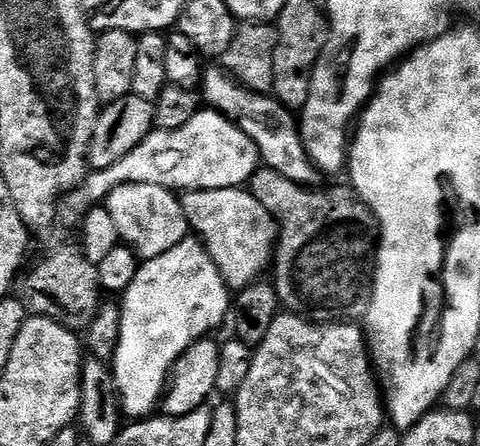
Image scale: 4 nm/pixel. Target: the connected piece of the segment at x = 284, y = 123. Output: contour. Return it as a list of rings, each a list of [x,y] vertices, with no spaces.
[[[220,65],[205,66],[198,91],[203,102],[211,110],[220,111],[231,123],[239,123],[240,128],[246,133],[246,137],[250,137],[250,141],[254,141],[263,166],[274,169],[274,173],[282,173],[282,177],[286,177],[286,181],[294,181],[309,189],[315,188],[319,184],[316,182],[322,179],[322,172],[316,168],[314,161],[306,153],[304,142],[300,136],[300,124],[297,116],[287,107],[282,106],[271,94],[251,91],[249,87],[243,87]]]

